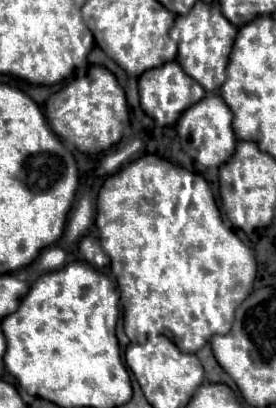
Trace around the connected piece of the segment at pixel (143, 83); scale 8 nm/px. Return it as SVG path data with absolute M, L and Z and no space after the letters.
M176 61L164 63L158 69L146 71L138 81L138 91L140 91L140 105L142 105L144 113L148 117L152 117L156 121L156 125L160 125L160 127L174 125L178 121L178 115L182 115L182 111L186 111L186 107L192 107L194 103L198 103L198 99L202 99L206 95L204 87L196 79L190 79L190 75L186 75Z

